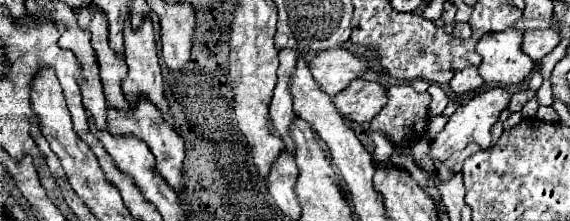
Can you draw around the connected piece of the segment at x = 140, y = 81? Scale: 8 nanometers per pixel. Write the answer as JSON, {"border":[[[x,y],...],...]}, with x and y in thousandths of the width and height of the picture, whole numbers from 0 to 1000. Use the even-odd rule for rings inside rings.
{"border":[[[253,81],[249,109],[235,136],[228,118],[228,90],[221,90],[218,109],[218,281],[225,299],[225,335],[214,362],[214,416],[221,434],[221,452],[228,471],[235,471],[246,434],[256,434],[260,452],[267,452],[274,471],[274,489],[284,498],[291,552],[302,552],[302,525],[295,516],[295,462],[288,443],[288,371],[284,371],[284,317],[277,290],[277,235],[274,235],[274,190],[270,190],[270,136],[267,136],[267,100],[263,81]]]}

